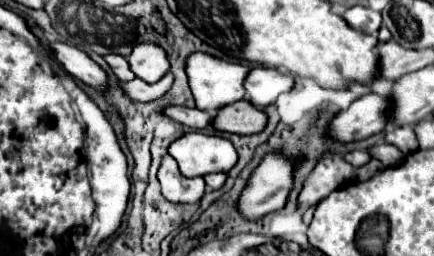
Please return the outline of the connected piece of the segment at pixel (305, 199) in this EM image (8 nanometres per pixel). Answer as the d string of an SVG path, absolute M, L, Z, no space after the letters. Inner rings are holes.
M331 151L322 154L298 194L298 210L304 212L306 208L318 204L342 183L352 180L352 176L352 166L340 155Z

